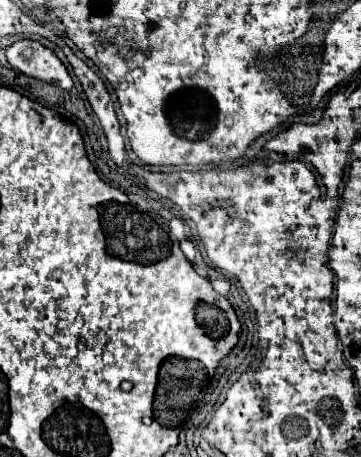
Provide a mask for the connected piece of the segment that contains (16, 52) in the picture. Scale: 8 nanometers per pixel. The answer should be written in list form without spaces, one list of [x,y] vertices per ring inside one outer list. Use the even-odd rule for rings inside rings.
[[[32,39],[16,41],[6,49],[6,57],[14,69],[22,71],[28,77],[54,83],[66,91],[72,89],[74,85],[66,65],[54,55],[52,49],[44,47],[38,41]]]

